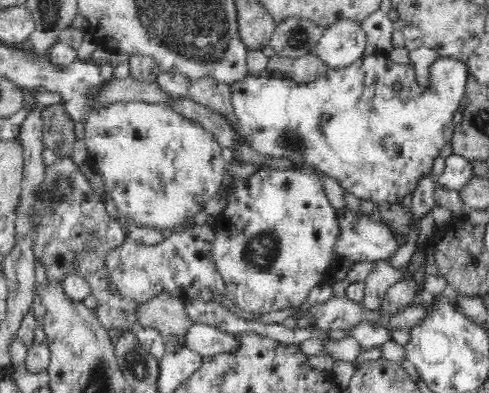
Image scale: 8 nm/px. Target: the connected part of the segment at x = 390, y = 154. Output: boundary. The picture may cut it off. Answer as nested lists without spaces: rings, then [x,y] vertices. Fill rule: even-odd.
[[[381,52],[373,53],[369,56],[362,56],[361,58],[347,63],[347,65],[339,65],[339,67],[327,67],[325,71],[321,71],[317,79],[307,83],[297,83],[288,78],[273,78],[268,74],[259,77],[247,76],[245,79],[238,81],[230,86],[233,93],[233,108],[235,109],[235,116],[241,124],[241,134],[245,138],[245,142],[256,152],[272,159],[285,158],[293,163],[295,170],[300,170],[302,167],[313,169],[315,174],[320,173],[337,181],[343,189],[345,194],[361,201],[371,201],[376,208],[389,202],[392,204],[399,204],[407,195],[411,195],[423,179],[432,179],[434,161],[440,158],[441,149],[451,143],[453,135],[455,135],[455,126],[453,125],[453,115],[457,113],[463,106],[465,81],[469,69],[466,62],[456,60],[455,58],[439,57],[439,59],[432,63],[429,67],[429,83],[427,87],[419,85],[415,78],[415,68],[411,62],[396,63],[392,61],[387,54]]]

